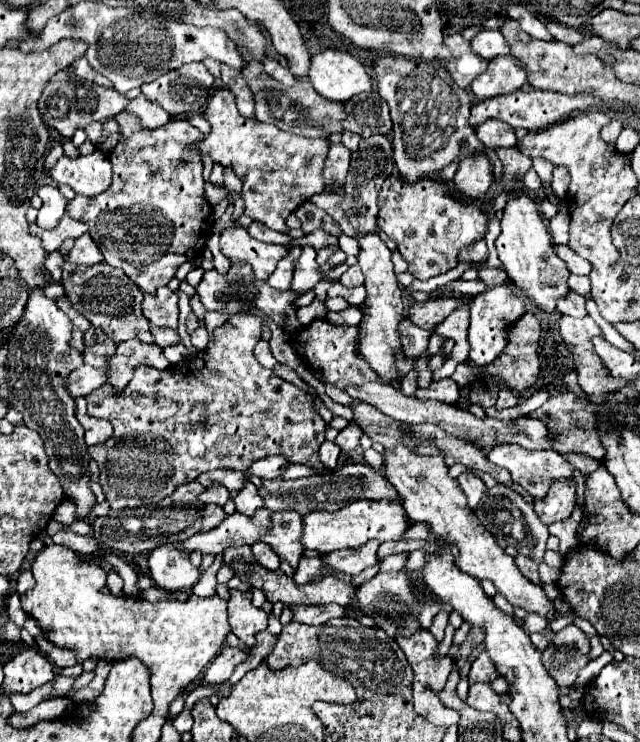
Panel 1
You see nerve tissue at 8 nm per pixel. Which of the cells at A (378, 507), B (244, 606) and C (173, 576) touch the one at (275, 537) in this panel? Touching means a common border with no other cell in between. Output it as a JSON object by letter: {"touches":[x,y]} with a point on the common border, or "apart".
{"A":{"touches":[302,533]},"B":"apart","C":{"touches":[183,549]}}

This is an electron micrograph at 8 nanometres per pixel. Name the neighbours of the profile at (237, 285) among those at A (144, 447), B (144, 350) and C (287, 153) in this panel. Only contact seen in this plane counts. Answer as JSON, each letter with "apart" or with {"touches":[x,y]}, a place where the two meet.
{"A":{"touches":[240,312]},"B":"apart","C":"apart"}

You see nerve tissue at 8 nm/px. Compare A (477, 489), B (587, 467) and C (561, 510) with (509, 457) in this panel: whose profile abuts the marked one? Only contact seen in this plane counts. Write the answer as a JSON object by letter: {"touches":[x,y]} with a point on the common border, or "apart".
{"A":"apart","B":{"touches":[568,461]},"C":{"touches":[549,487]}}

